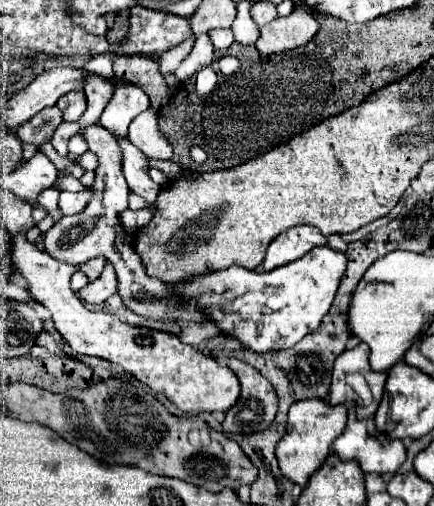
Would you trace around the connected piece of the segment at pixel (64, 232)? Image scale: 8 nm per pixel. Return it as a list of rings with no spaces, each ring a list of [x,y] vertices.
[[[92,125],[82,131],[88,149],[94,151],[100,159],[100,165],[96,169],[96,181],[94,181],[94,199],[88,203],[88,207],[72,217],[62,217],[58,223],[54,223],[52,229],[44,233],[44,251],[54,257],[56,261],[64,261],[68,265],[80,267],[84,261],[94,259],[96,255],[106,257],[112,261],[116,277],[118,277],[118,295],[122,297],[124,305],[134,311],[136,315],[162,321],[162,319],[172,319],[172,321],[194,321],[194,323],[208,323],[208,313],[202,309],[196,309],[192,301],[182,301],[182,297],[176,297],[172,287],[152,279],[146,275],[144,265],[140,263],[140,257],[136,255],[132,245],[122,243],[124,229],[120,227],[118,213],[128,207],[128,185],[122,175],[122,153],[112,137],[112,133],[100,125]]]

